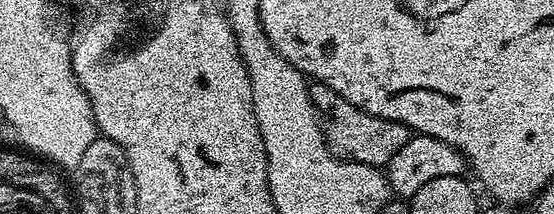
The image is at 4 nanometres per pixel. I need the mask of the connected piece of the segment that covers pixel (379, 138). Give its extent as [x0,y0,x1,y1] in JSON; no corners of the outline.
[310,82,409,168]

